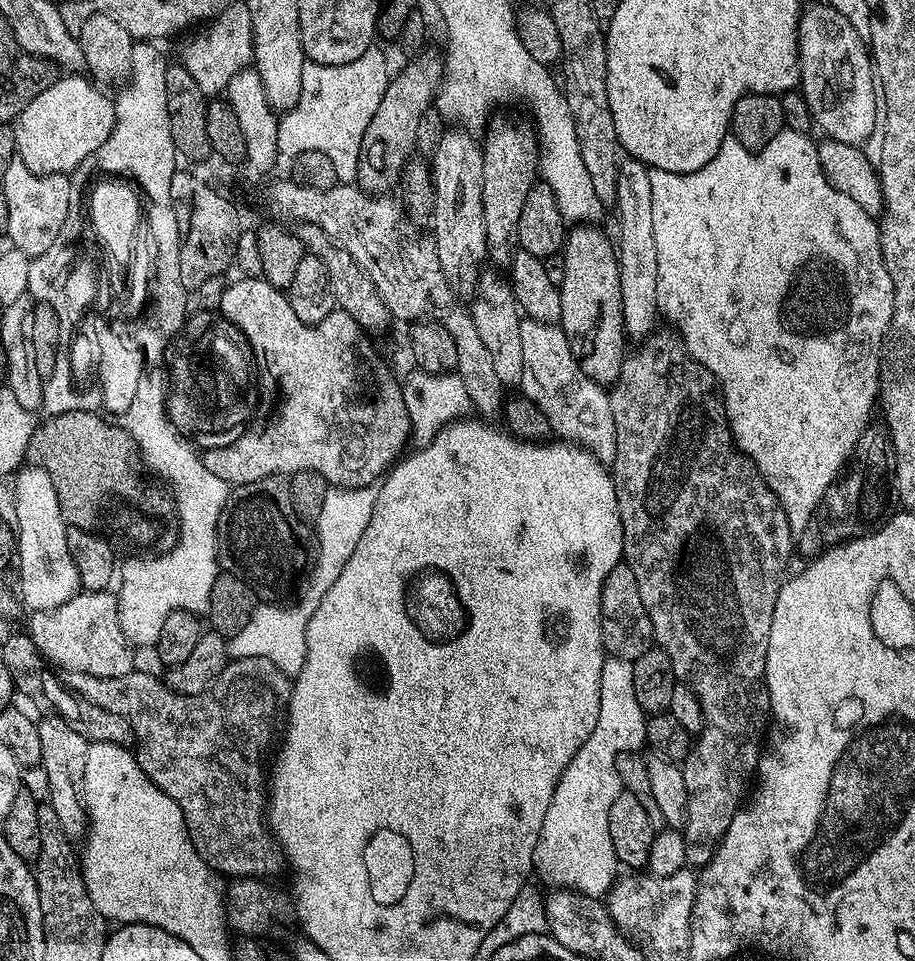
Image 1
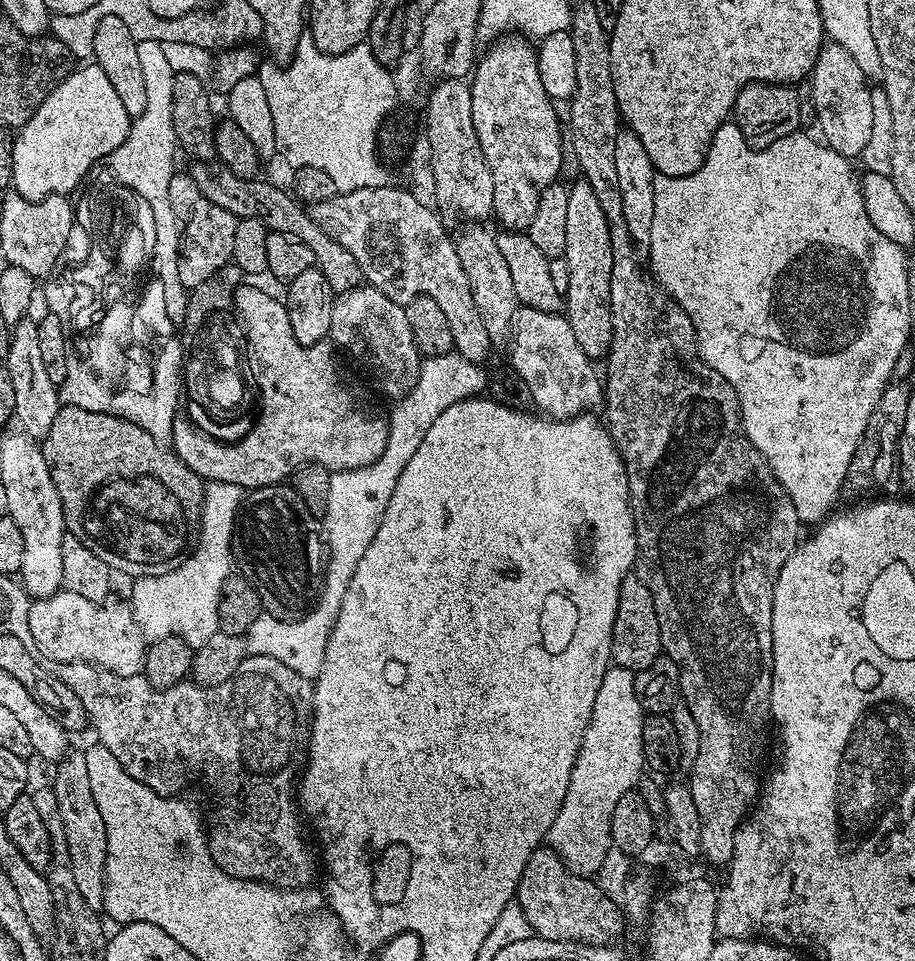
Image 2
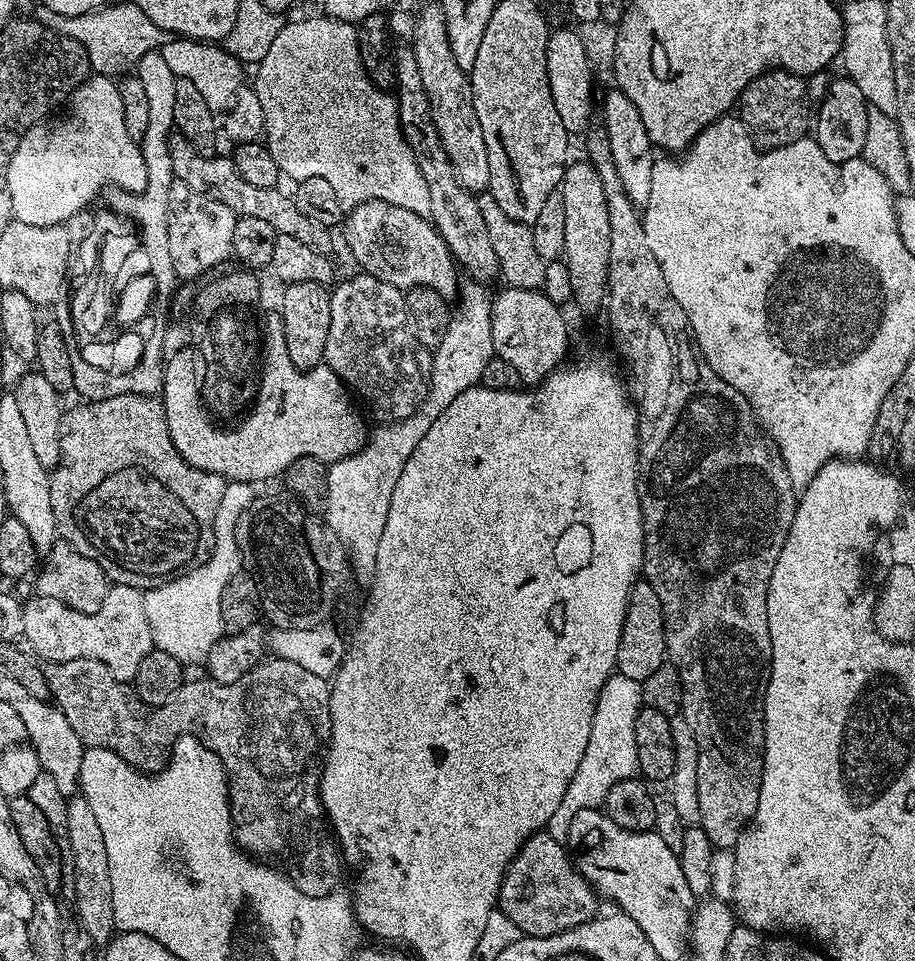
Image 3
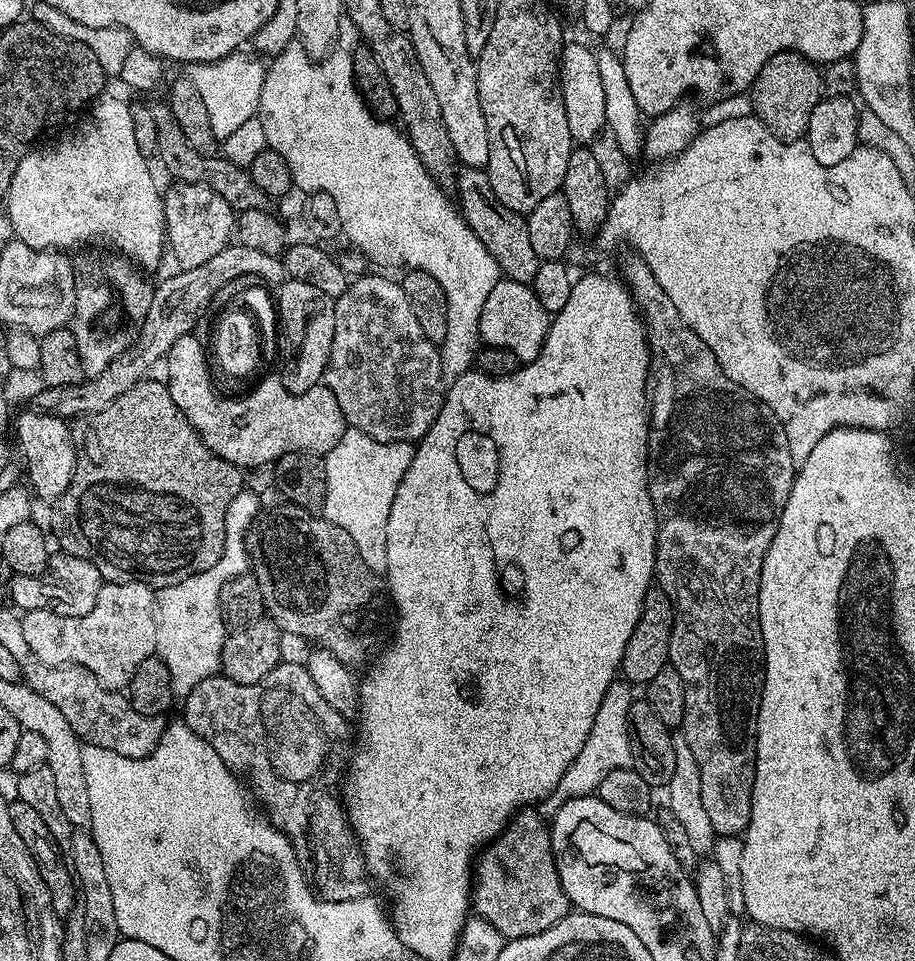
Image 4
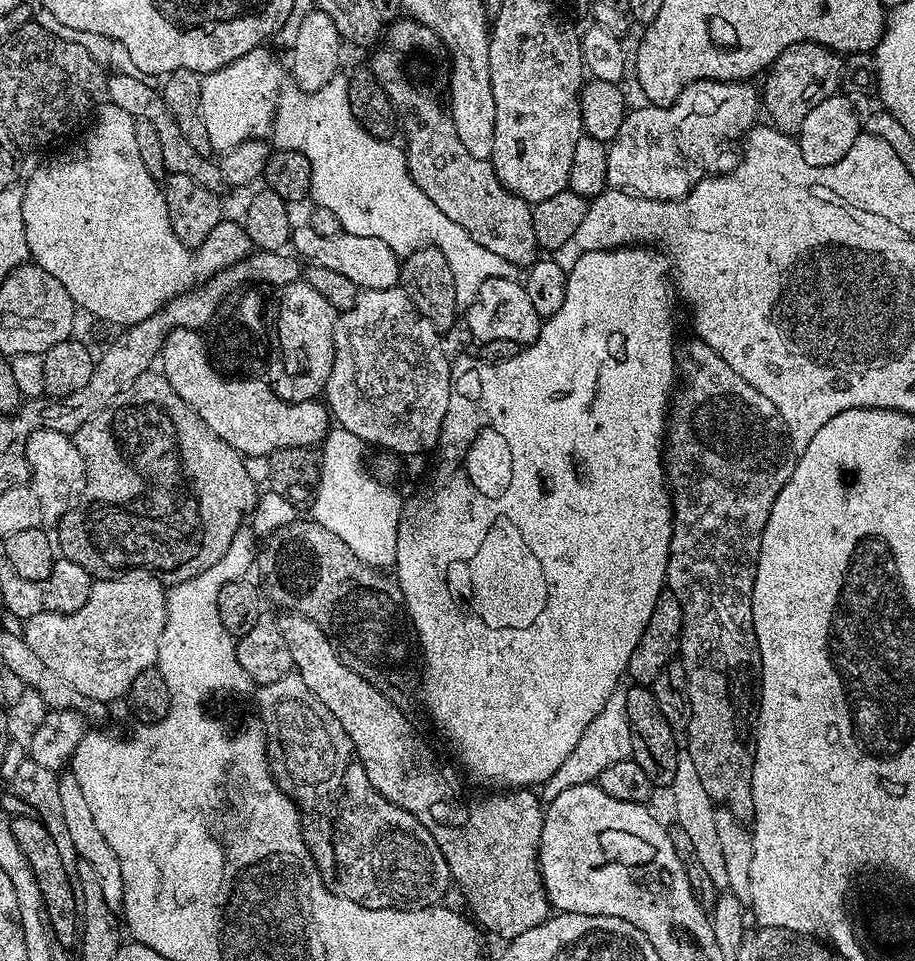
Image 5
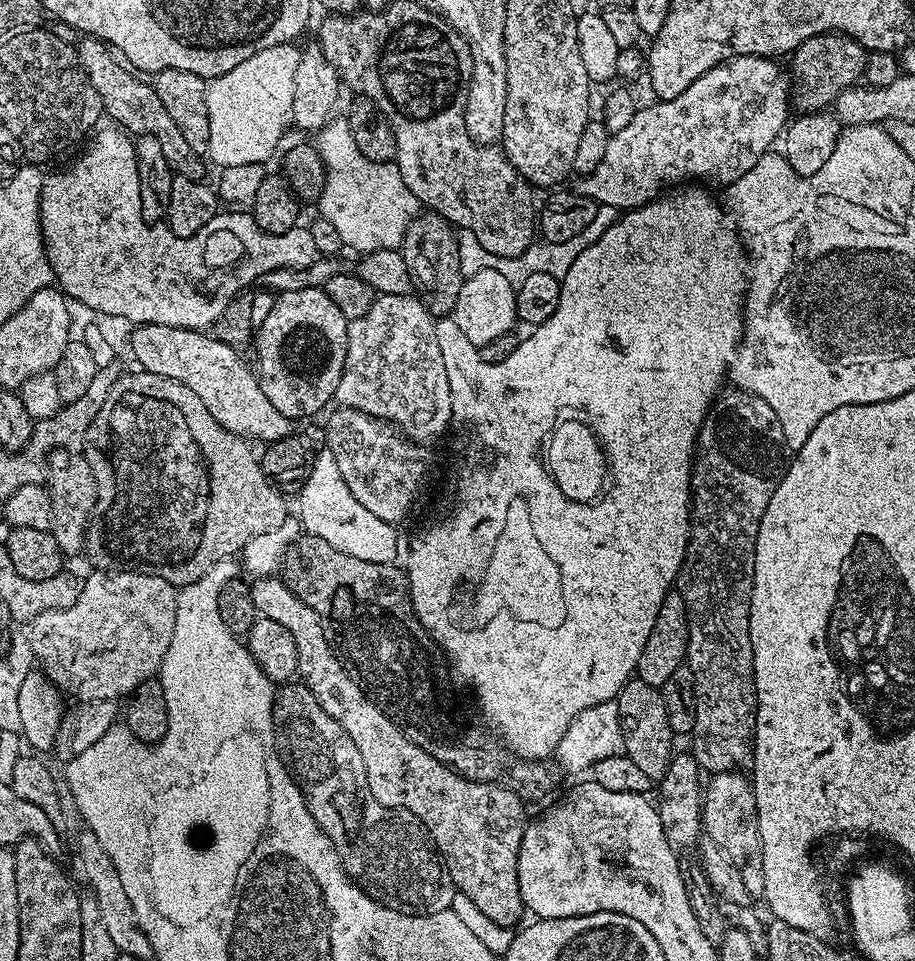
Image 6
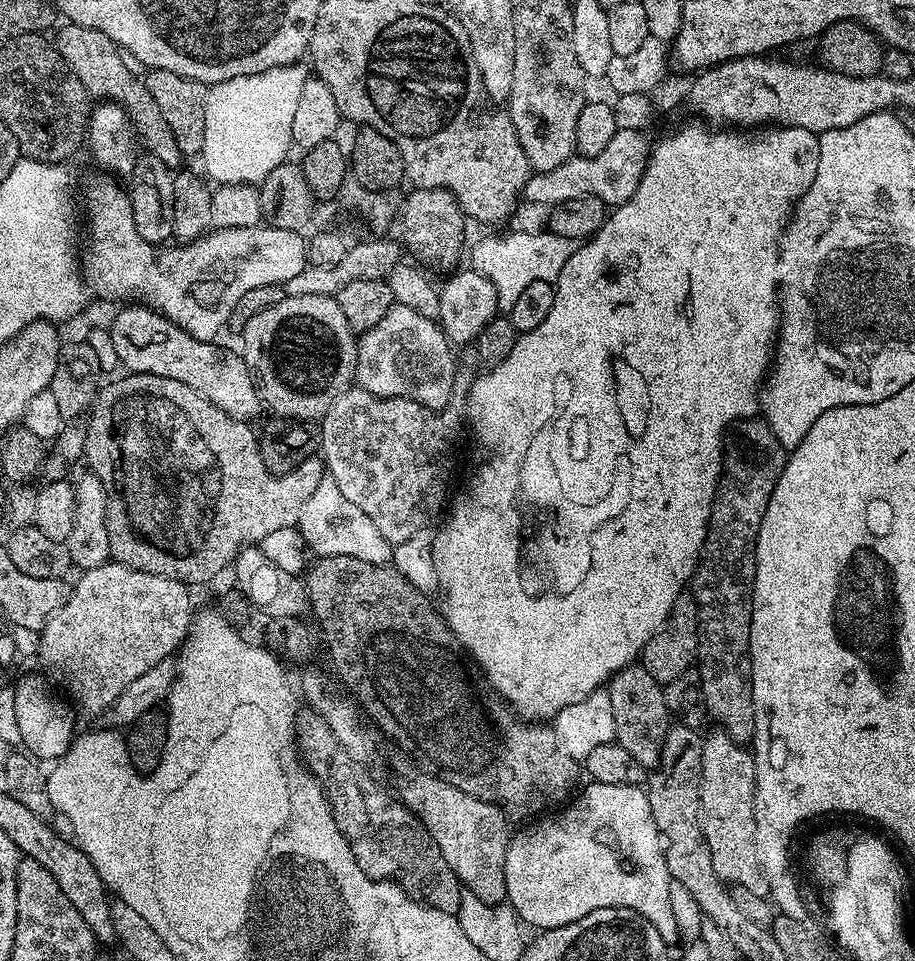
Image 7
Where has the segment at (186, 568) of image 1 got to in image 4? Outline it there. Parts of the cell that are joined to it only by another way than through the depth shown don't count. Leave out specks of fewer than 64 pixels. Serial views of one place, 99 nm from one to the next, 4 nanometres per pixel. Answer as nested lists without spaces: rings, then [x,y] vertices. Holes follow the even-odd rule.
[[[186,578],[177,584],[171,584],[156,592],[156,621],[158,622],[158,634],[156,635],[155,655],[159,656],[172,675],[172,687],[177,693],[187,694],[198,686],[206,678],[217,675],[221,671],[220,659],[222,658],[222,646],[226,635],[226,625],[222,614],[216,616],[212,608],[220,604],[212,604],[212,588],[196,588],[196,580]]]

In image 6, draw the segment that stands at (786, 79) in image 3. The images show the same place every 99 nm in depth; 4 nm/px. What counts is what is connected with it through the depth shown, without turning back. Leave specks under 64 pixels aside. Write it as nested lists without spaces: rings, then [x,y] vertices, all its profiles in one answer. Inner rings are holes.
[[[823,32],[814,38],[806,38],[806,42],[799,44],[790,56],[791,103],[795,107],[797,104],[799,111],[804,114],[827,109],[838,94],[863,81],[868,54],[867,48],[843,32]]]

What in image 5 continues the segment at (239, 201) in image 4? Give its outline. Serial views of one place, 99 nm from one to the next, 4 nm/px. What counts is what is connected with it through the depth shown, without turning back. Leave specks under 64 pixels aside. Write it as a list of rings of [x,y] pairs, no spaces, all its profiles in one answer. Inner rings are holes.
[[[120,74],[109,75],[107,99],[114,106],[122,106],[122,110],[126,110],[126,114],[130,114],[133,120],[145,120],[150,122],[150,126],[154,126],[158,139],[162,142],[162,162],[169,173],[186,174],[186,178],[194,178],[194,182],[198,182],[198,186],[206,186],[206,190],[219,193],[220,187],[225,187],[226,184],[224,175],[220,173],[219,163],[198,154],[198,150],[194,150],[194,146],[190,146],[190,142],[186,142],[186,138],[178,130],[178,122],[174,122],[174,114],[170,114],[170,110],[166,106],[161,89],[159,87],[151,88],[147,83],[151,84],[140,74],[136,77]]]

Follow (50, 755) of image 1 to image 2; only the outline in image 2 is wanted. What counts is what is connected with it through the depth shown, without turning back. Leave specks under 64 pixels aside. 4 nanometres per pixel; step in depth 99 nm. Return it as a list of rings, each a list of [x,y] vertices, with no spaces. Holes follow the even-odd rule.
[[[69,751],[55,768],[56,777],[50,780],[50,787],[54,794],[58,794],[58,814],[62,814],[62,826],[66,830],[66,846],[70,850],[66,863],[74,874],[74,883],[78,886],[78,894],[82,894],[82,902],[100,910],[104,906],[108,839],[102,814],[98,814],[98,802],[94,802],[94,790],[90,790],[90,773],[86,770],[83,751]]]

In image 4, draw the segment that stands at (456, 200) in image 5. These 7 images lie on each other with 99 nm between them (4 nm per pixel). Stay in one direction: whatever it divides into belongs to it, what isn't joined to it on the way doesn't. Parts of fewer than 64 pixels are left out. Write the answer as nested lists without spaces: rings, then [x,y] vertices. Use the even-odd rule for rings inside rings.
[[[464,168],[459,173],[460,200],[462,215],[470,230],[486,246],[488,254],[496,259],[496,267],[509,280],[517,280],[531,285],[541,260],[534,254],[534,245],[530,242],[528,221],[521,213],[510,210],[498,202],[498,194],[494,194],[494,186],[490,186],[487,171],[478,168]]]

